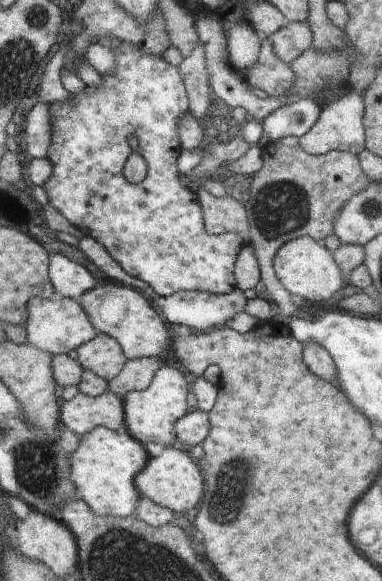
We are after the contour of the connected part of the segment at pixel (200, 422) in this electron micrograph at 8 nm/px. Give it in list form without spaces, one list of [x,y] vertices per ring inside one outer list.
[[[199,409],[192,410],[176,424],[178,446],[198,450],[208,438],[209,430],[209,416]]]

